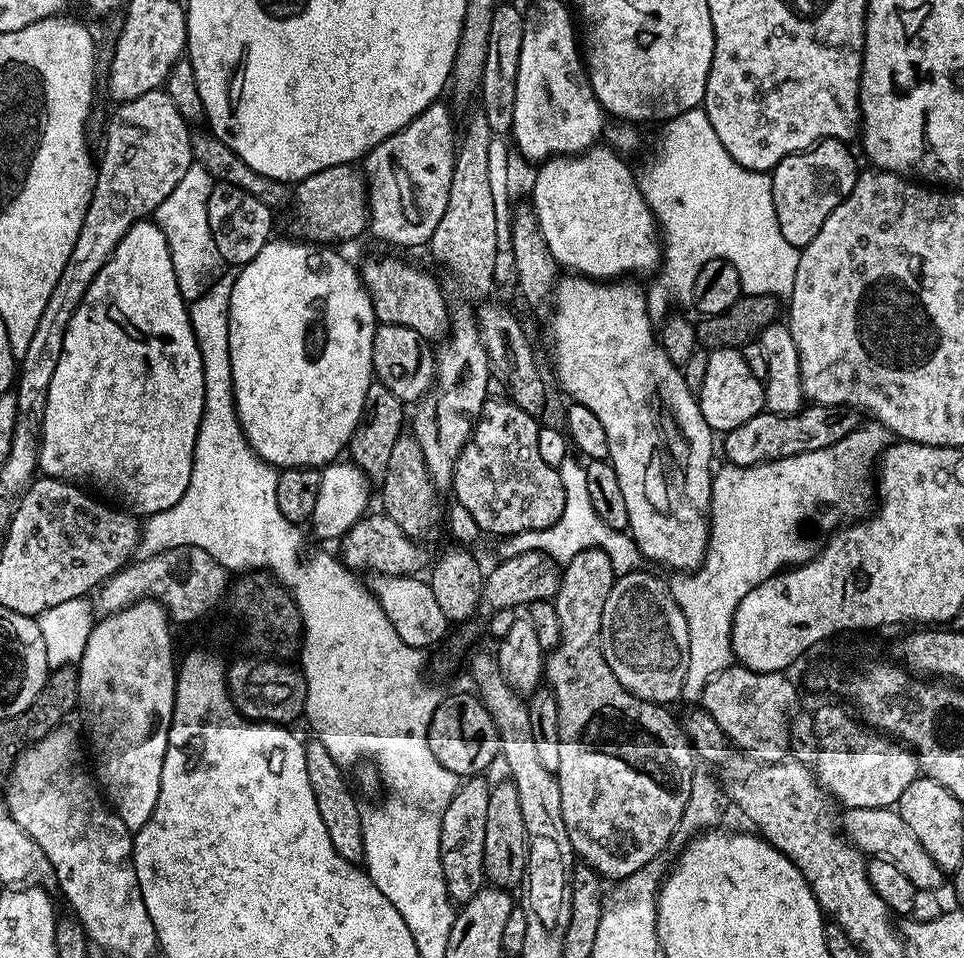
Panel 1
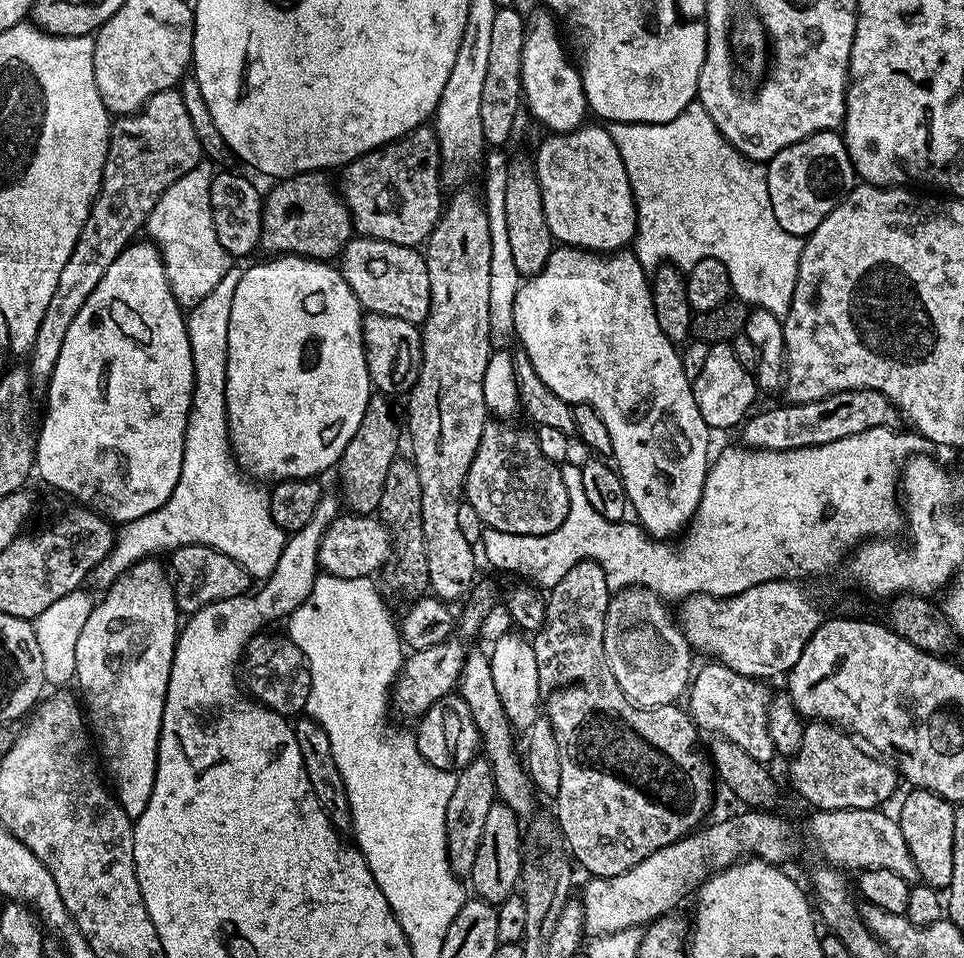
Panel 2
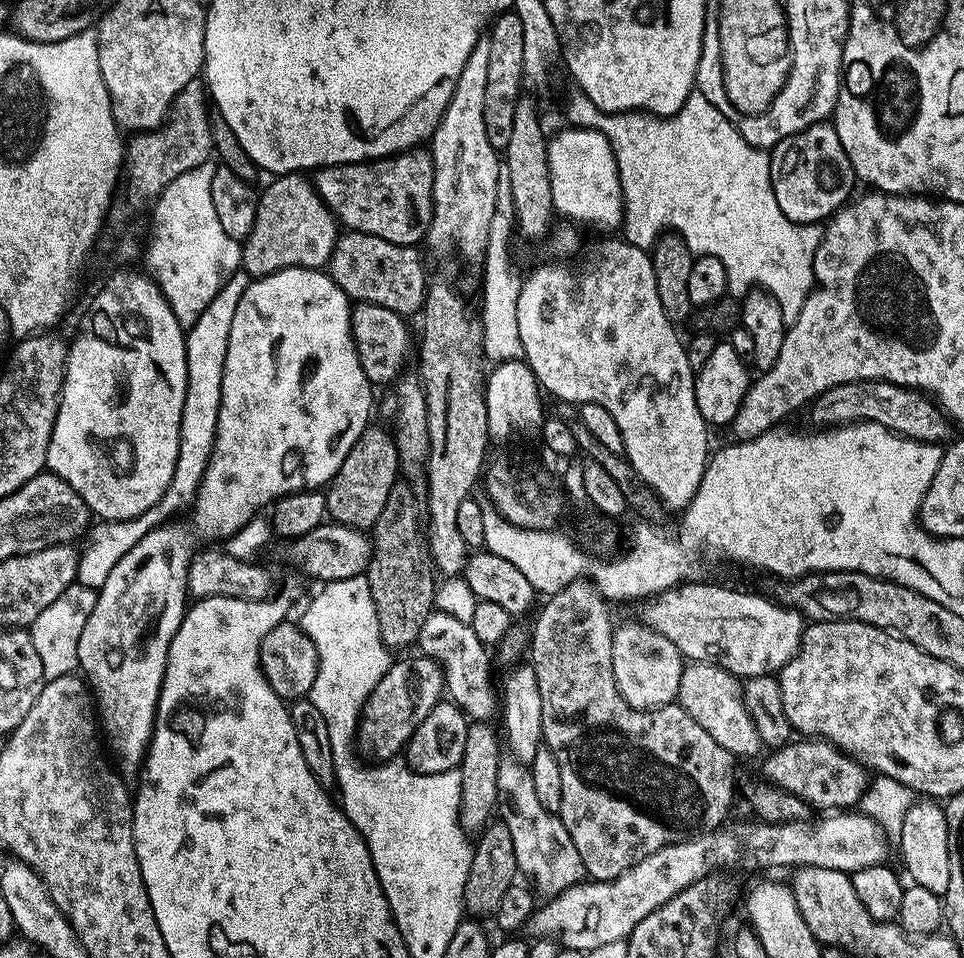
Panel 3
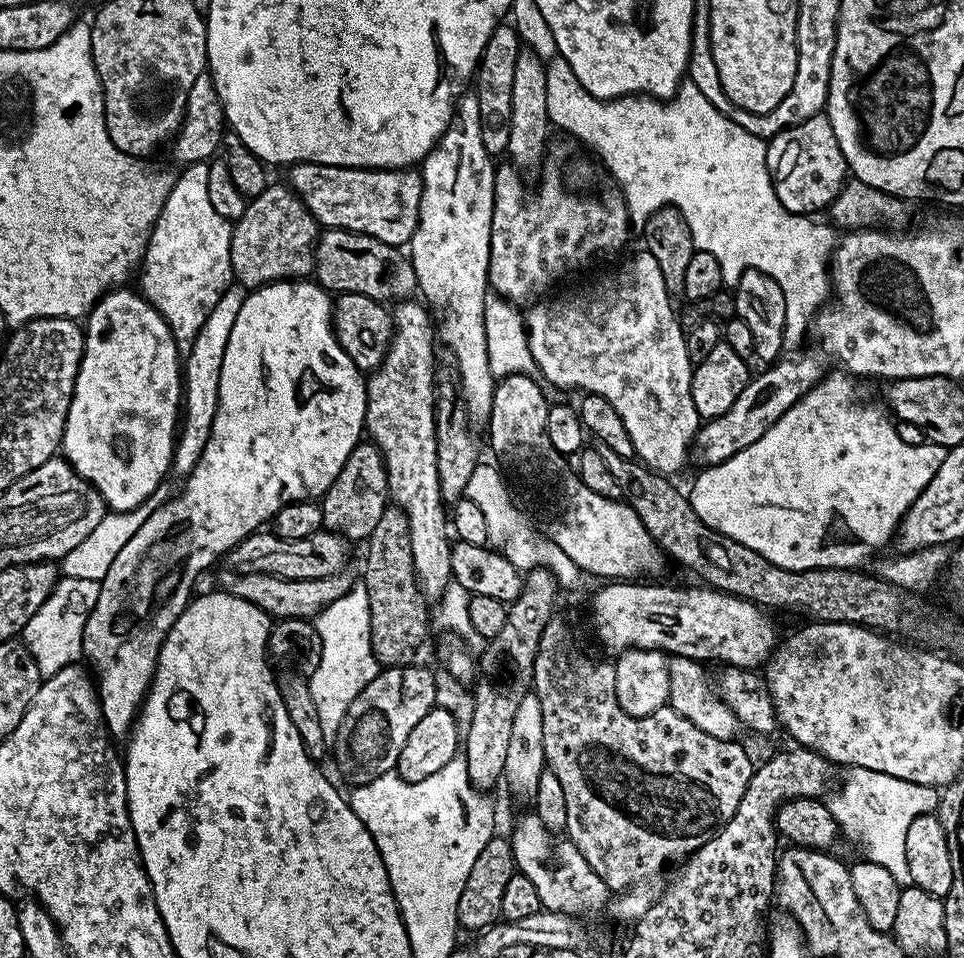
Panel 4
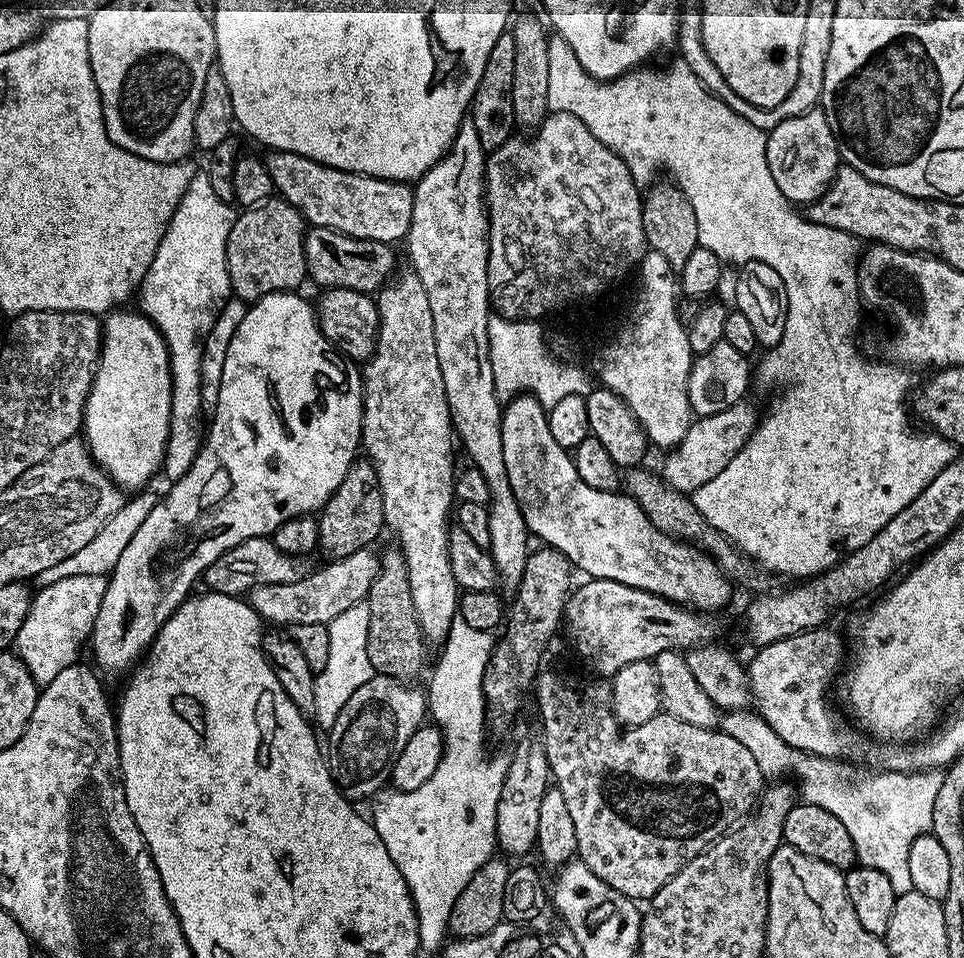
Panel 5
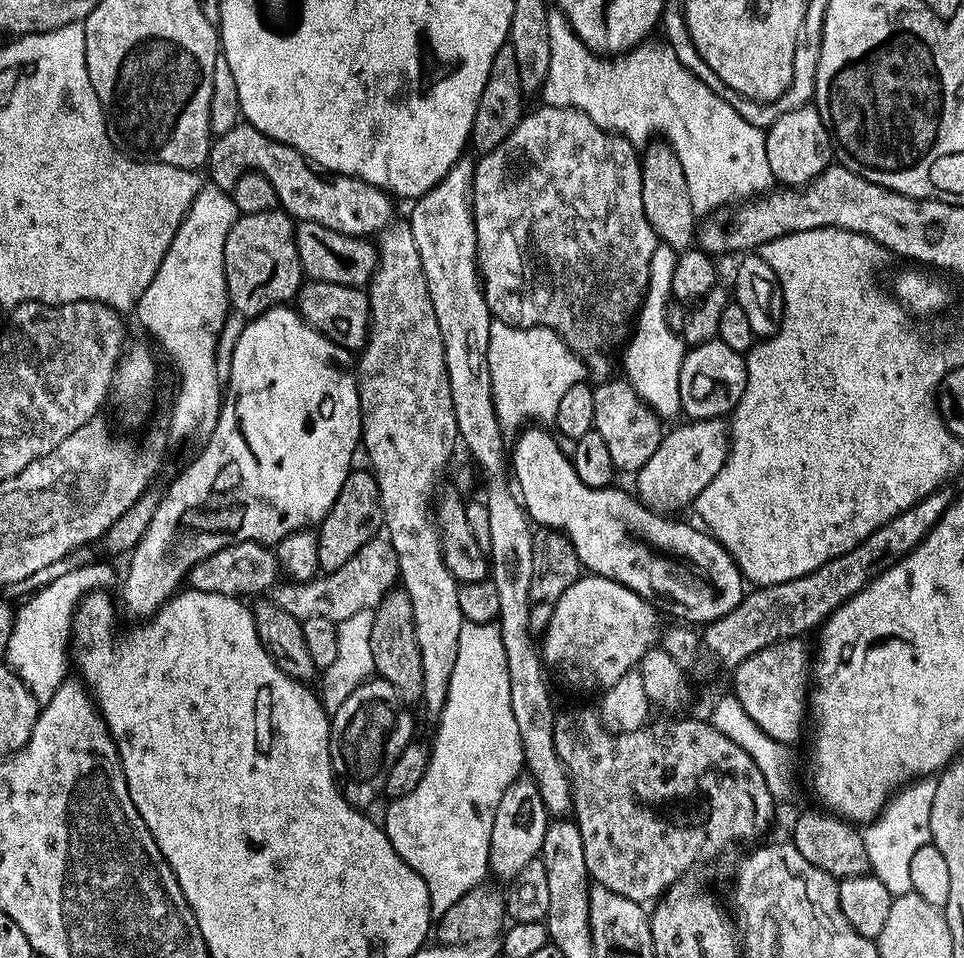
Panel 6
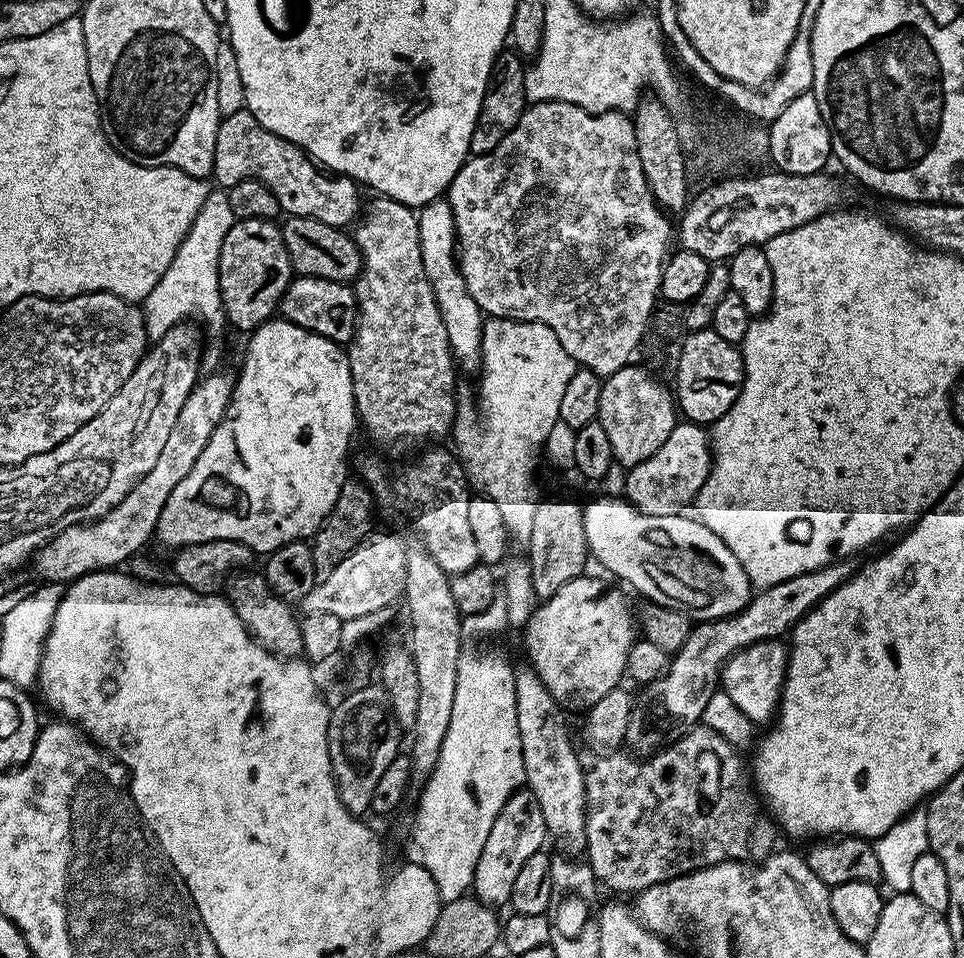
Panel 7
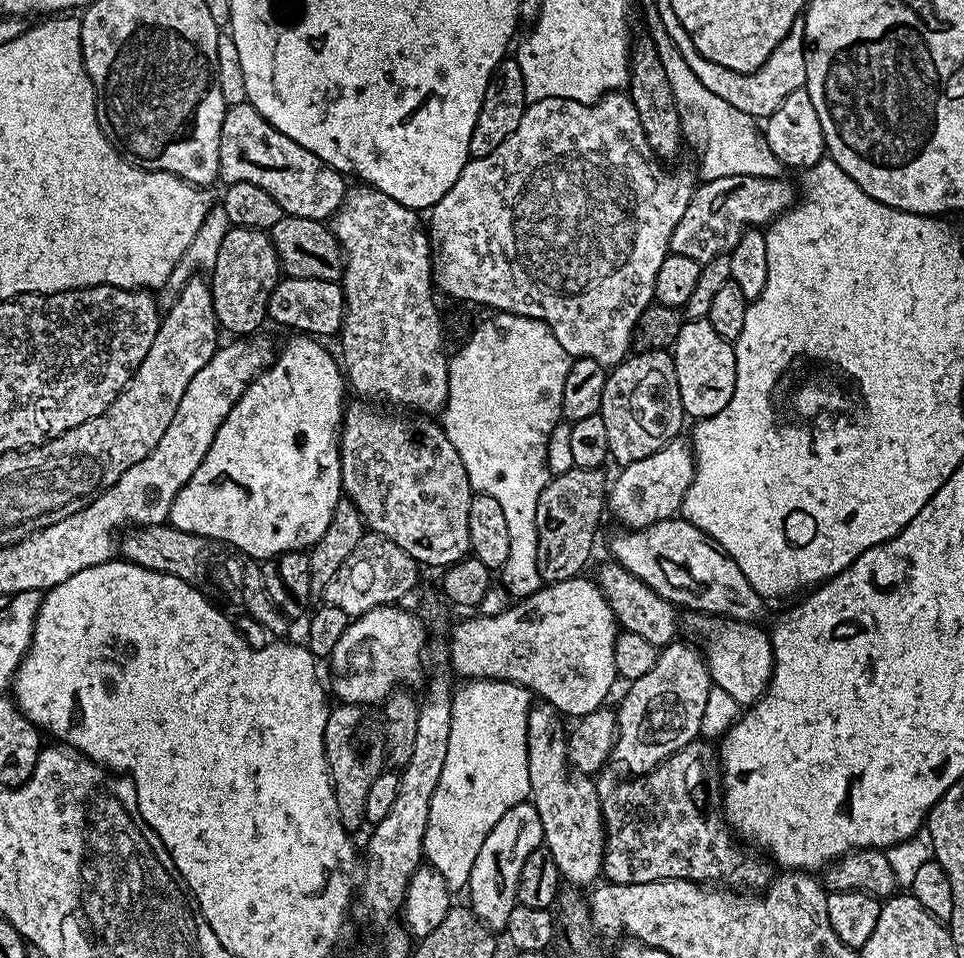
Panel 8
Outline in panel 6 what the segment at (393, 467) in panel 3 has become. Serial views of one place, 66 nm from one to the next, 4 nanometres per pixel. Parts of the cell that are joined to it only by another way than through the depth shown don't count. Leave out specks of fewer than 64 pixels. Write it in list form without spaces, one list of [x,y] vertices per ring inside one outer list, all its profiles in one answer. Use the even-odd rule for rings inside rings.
[[[368,470],[356,471],[349,471],[342,490],[338,490],[338,498],[334,498],[334,506],[330,506],[326,518],[318,525],[318,562],[320,572],[324,574],[338,570],[338,566],[350,562],[350,558],[354,558],[354,554],[358,554],[358,550],[362,550],[366,542],[377,539],[384,523],[376,477]]]

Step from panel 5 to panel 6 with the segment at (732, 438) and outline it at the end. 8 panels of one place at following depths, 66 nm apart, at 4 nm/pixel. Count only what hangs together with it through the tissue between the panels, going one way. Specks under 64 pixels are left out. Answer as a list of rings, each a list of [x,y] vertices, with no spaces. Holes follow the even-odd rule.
[[[723,419],[714,420],[688,420],[683,422],[672,433],[665,435],[661,439],[658,450],[650,454],[650,458],[640,467],[640,471],[635,473],[636,480],[635,495],[645,508],[659,512],[661,514],[676,514],[679,508],[691,505],[710,486],[710,482],[720,473],[726,459],[726,437],[729,435],[730,428]]]

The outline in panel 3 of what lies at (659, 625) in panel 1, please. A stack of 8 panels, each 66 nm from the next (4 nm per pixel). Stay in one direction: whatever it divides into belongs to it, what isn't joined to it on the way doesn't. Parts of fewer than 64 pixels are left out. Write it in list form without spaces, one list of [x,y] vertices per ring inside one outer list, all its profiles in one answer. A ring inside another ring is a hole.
[[[646,623],[624,624],[621,628],[619,625],[612,633],[614,682],[622,698],[632,708],[651,710],[673,703],[678,694],[678,682],[682,682],[685,663],[678,646]]]

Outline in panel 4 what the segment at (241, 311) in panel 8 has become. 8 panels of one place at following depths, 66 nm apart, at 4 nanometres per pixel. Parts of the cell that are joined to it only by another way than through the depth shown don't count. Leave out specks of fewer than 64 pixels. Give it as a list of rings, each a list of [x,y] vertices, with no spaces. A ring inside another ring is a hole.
[[[269,183],[258,198],[247,201],[245,212],[232,224],[230,262],[237,285],[255,290],[279,280],[303,280],[313,275],[316,242],[321,227],[287,183]]]

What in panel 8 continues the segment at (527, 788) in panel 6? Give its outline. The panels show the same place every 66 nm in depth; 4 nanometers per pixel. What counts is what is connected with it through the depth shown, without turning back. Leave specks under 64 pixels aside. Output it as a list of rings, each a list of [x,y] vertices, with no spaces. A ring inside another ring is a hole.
[[[525,802],[518,806],[510,806],[502,818],[498,818],[498,826],[486,834],[486,842],[482,842],[482,850],[478,850],[478,858],[474,858],[474,870],[470,870],[467,903],[472,912],[488,928],[502,930],[506,926],[506,918],[510,918],[510,910],[514,910],[516,905],[516,895],[518,894],[518,874],[522,874],[522,865],[526,863],[526,858],[530,858],[532,851],[541,847],[544,843],[542,834],[542,818],[538,818],[538,810],[531,802]]]

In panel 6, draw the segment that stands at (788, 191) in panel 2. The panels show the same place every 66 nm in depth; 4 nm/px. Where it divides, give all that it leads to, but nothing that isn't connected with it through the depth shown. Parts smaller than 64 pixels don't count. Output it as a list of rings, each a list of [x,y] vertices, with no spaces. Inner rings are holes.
[[[815,106],[784,112],[766,129],[766,162],[770,162],[773,177],[781,185],[799,186],[809,184],[815,176],[822,174],[833,163],[834,149],[828,128],[822,122],[820,111]]]

